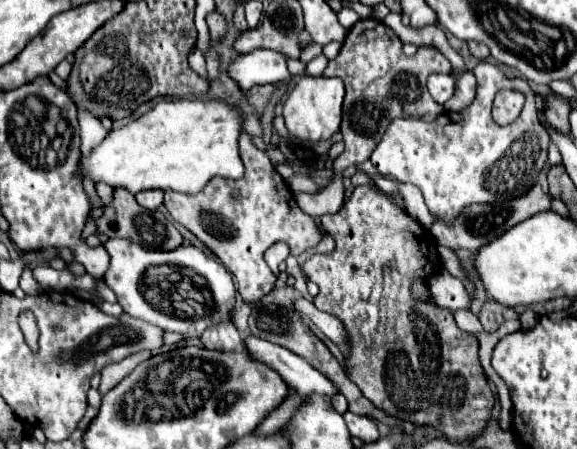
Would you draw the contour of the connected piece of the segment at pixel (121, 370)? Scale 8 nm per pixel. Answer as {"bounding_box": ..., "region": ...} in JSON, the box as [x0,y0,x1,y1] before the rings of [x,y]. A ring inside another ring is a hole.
{"bounding_box":[100,353,152,395],"region":[[[136,353],[136,357],[126,357],[124,361],[120,363],[112,363],[108,367],[104,367],[100,373],[102,373],[102,381],[100,381],[100,395],[106,395],[110,389],[114,389],[124,377],[128,377],[134,367],[138,367],[142,361],[146,361],[148,357],[152,357],[150,353]]]}

